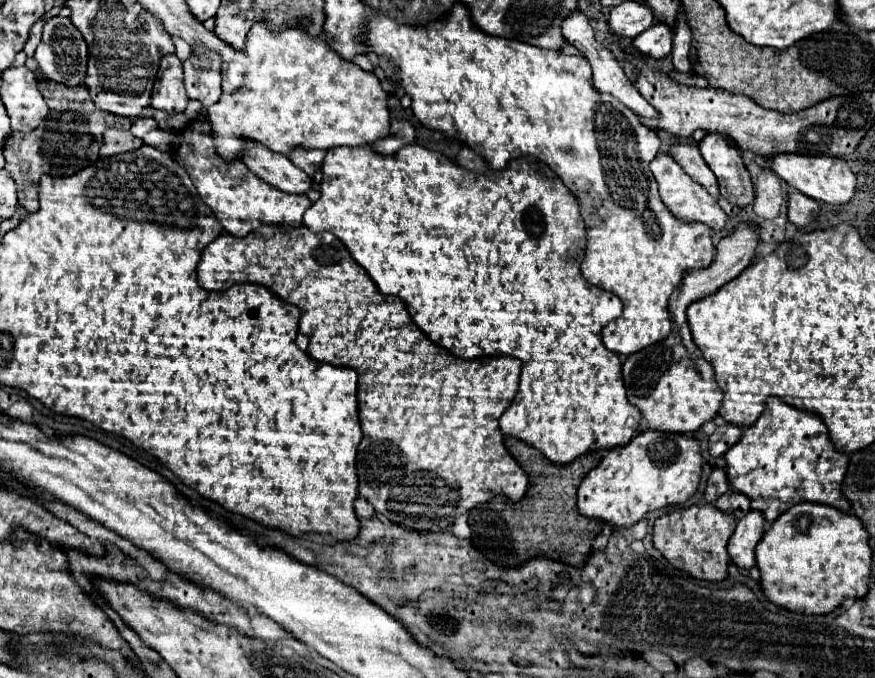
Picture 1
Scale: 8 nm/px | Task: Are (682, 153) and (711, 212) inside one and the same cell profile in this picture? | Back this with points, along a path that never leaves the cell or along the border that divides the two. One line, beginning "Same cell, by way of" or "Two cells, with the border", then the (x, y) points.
Two cells, with the border (666, 152), (674, 158), (682, 167), (682, 170), (694, 182), (701, 184), (713, 197), (718, 199)

